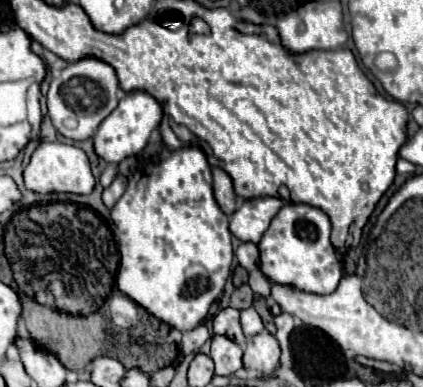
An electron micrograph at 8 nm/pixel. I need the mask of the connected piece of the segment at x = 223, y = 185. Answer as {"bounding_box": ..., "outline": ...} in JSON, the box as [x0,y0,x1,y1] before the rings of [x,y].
{"bounding_box":[213,167,237,215],"outline":[[[219,167],[213,169],[213,191],[215,191],[215,199],[217,199],[219,207],[227,215],[231,215],[235,211],[235,199],[237,199],[237,195],[235,195],[231,177],[223,169],[219,169]]]}

